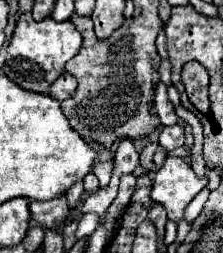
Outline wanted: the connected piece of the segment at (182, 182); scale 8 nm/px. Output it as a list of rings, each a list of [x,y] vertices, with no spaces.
[[[167,158],[157,170],[151,198],[165,206],[169,220],[183,220],[189,202],[207,186],[207,178],[197,178],[187,162],[181,158]]]

